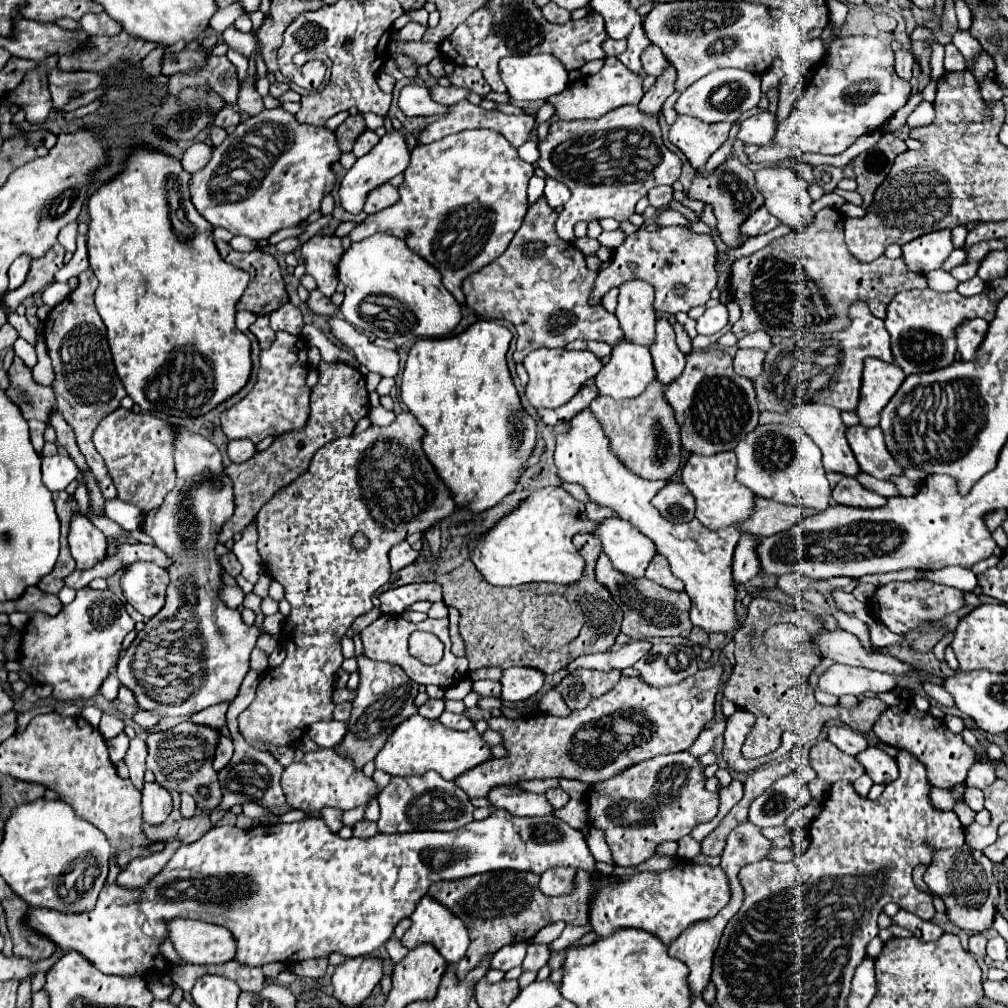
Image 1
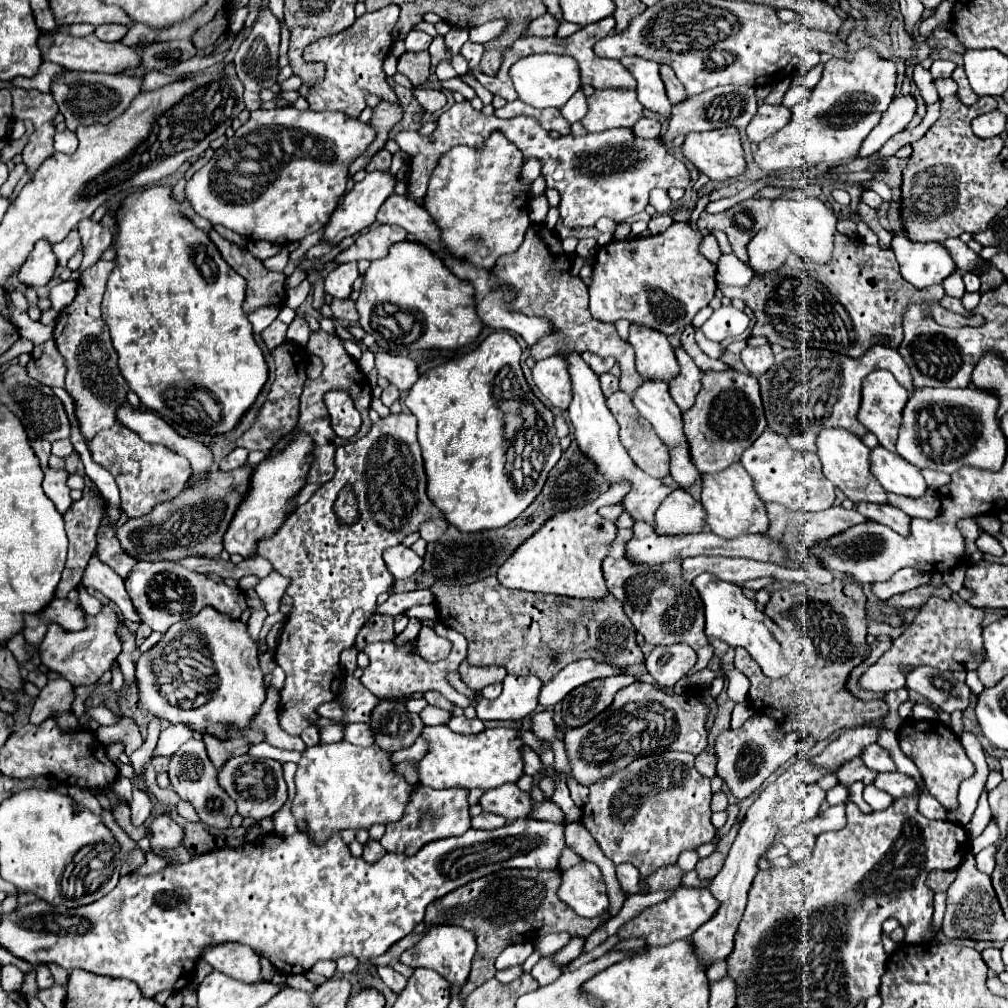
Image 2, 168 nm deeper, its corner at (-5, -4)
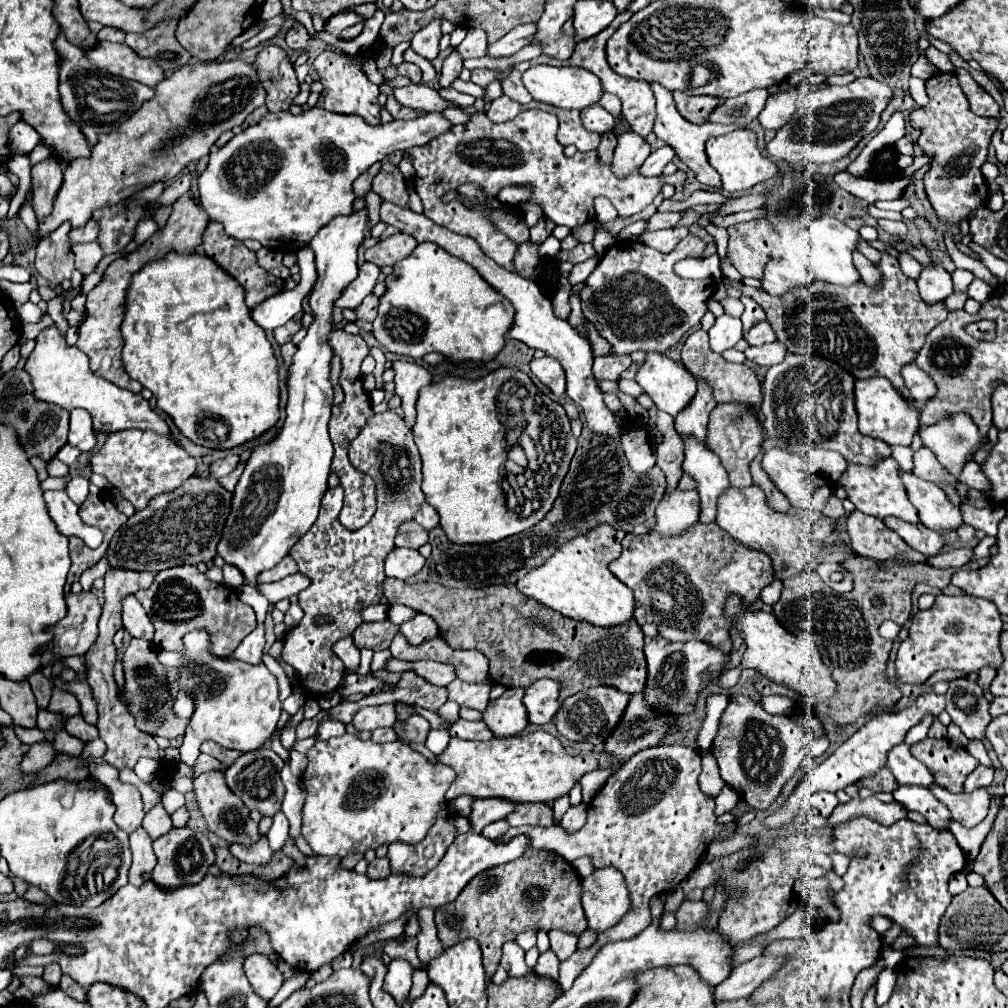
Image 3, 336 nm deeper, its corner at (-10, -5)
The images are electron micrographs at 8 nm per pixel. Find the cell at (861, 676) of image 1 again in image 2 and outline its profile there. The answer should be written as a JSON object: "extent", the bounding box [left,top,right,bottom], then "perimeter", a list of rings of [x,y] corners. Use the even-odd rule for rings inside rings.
{"extent":[859,597,985,693],"perimeter":[[[931,597],[925,607],[919,609],[915,621],[903,631],[899,639],[893,641],[891,649],[871,665],[861,677],[859,687],[867,693],[887,693],[905,687],[905,667],[915,665],[931,665],[941,671],[969,671],[977,669],[985,657],[983,639],[981,639],[981,619],[983,609],[971,607],[969,603],[955,603]]]}

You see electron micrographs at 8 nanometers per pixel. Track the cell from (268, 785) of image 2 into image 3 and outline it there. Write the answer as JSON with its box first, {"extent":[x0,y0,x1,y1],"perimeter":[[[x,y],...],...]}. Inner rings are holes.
{"extent":[226,748,284,816],"perimeter":[[[260,748],[254,752],[242,754],[226,772],[226,784],[228,788],[250,808],[250,810],[260,810],[262,816],[274,816],[284,798],[284,784],[280,780],[280,770],[284,766],[284,760],[272,752],[270,748]]]}

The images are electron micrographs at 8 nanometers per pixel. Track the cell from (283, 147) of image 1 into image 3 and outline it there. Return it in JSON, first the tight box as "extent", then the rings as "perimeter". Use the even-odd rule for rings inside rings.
{"extent":[198,108,452,252],"perimeter":[[[320,108],[304,110],[300,116],[294,116],[290,112],[270,112],[256,126],[234,136],[222,148],[210,152],[208,166],[198,178],[200,202],[210,214],[210,220],[218,220],[224,224],[228,236],[236,240],[252,238],[258,240],[262,246],[270,246],[274,250],[296,252],[308,246],[312,236],[316,236],[316,232],[332,218],[350,216],[354,212],[352,204],[356,196],[352,184],[374,162],[380,162],[384,156],[396,150],[404,152],[412,146],[428,144],[430,140],[434,140],[434,136],[440,136],[450,128],[452,122],[440,112],[430,112],[414,120],[394,120],[380,126],[370,126],[358,116],[334,114]]]}

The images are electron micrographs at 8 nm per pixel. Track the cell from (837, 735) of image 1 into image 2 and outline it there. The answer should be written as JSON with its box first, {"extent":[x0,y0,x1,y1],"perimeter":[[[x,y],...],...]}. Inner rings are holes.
{"extent":[859,743,895,771],"perimeter":[[[877,743],[865,747],[859,755],[863,759],[863,763],[873,769],[873,771],[895,771],[895,765],[889,757],[889,753],[885,749],[881,749]]]}

